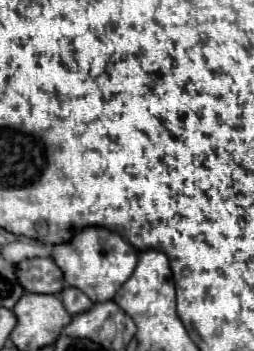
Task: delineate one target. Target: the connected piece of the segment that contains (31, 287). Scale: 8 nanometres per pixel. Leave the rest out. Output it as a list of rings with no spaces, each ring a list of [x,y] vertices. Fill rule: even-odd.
[[[24,259],[16,265],[18,283],[22,283],[24,291],[30,293],[60,293],[64,287],[62,271],[56,267],[52,259]]]

